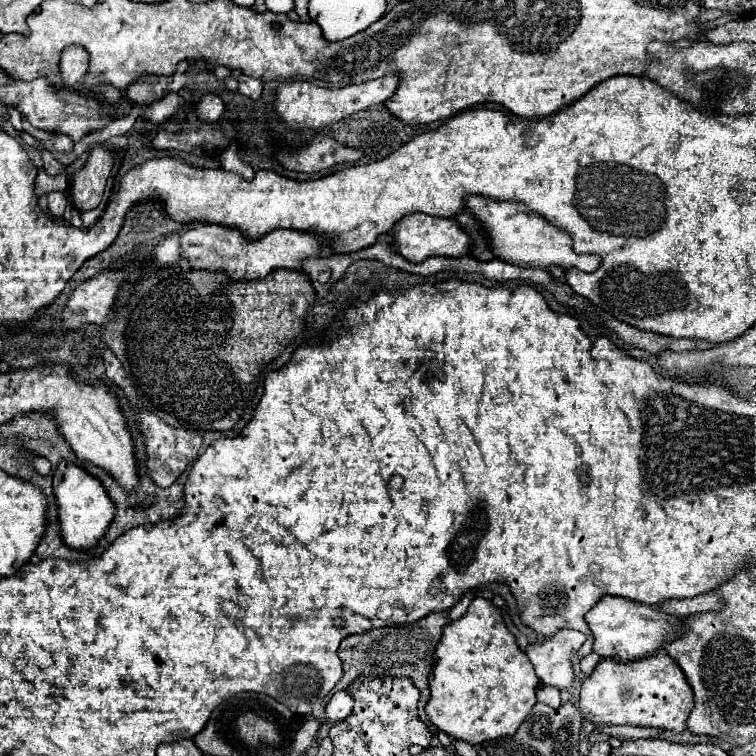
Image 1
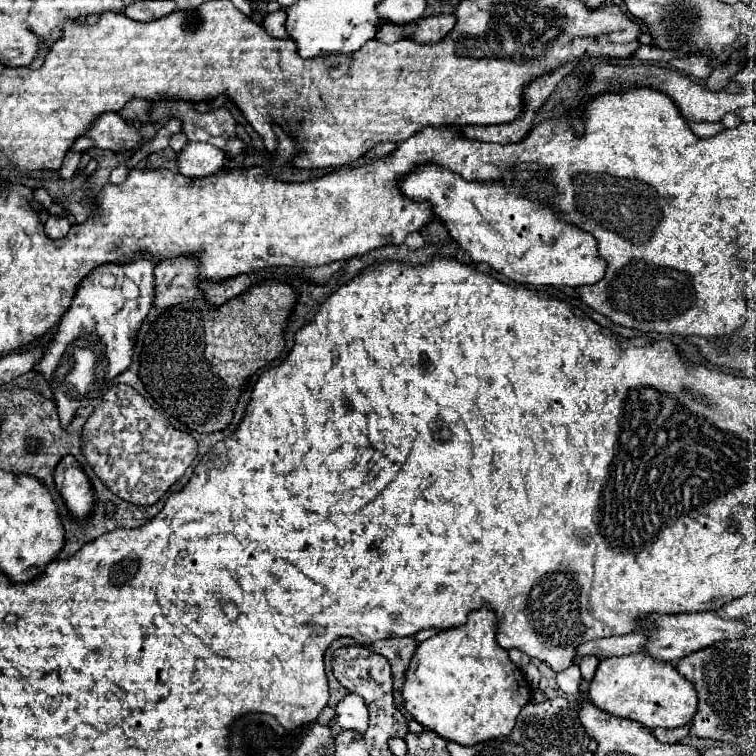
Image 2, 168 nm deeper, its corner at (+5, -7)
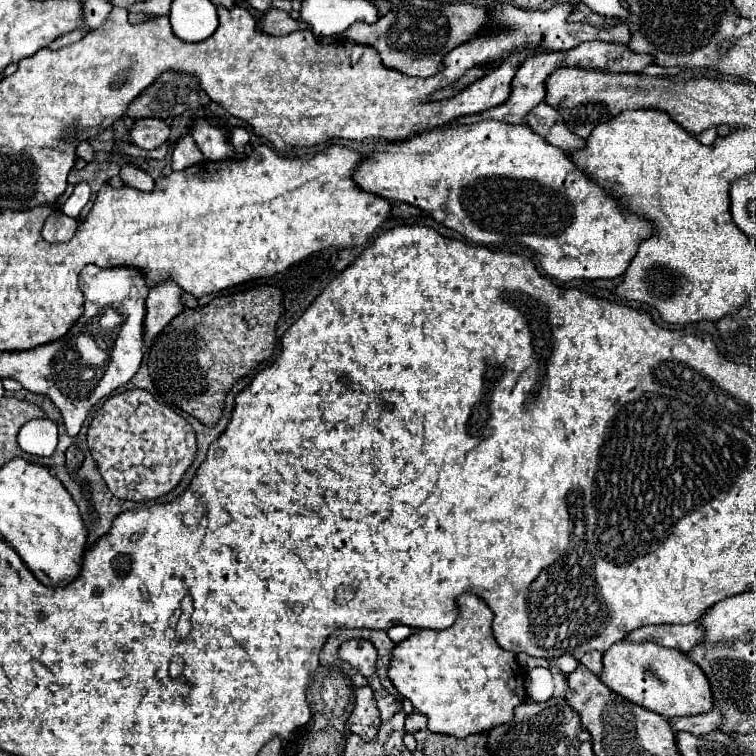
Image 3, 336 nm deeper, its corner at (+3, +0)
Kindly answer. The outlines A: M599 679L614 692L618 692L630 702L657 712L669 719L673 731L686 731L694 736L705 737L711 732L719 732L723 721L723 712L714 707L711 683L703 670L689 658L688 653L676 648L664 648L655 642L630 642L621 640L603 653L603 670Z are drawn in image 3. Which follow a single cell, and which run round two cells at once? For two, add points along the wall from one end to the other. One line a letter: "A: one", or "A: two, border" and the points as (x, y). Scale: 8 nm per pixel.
A: two, border (713, 706), (708, 711), (702, 713), (673, 716), (669, 720)

